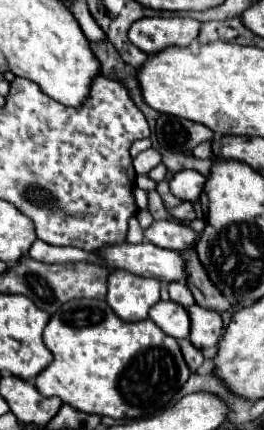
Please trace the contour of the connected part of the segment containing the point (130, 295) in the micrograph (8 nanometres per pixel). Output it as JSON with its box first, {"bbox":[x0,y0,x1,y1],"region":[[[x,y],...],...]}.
{"bbox":[107,271,159,321],"region":[[[113,271],[109,275],[107,303],[123,321],[143,321],[149,309],[159,303],[159,281]]]}

